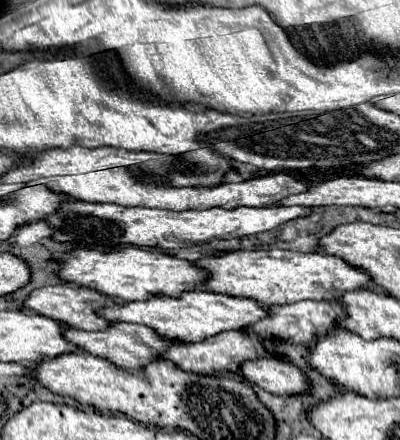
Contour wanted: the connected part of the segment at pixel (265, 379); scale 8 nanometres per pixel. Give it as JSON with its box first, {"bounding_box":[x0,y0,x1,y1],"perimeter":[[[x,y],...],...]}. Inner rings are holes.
{"bounding_box":[240,358,312,394],"perimeter":[[[258,358],[254,362],[244,362],[240,366],[240,374],[248,382],[272,394],[304,394],[304,390],[312,390],[312,380],[292,362],[282,358]]]}

